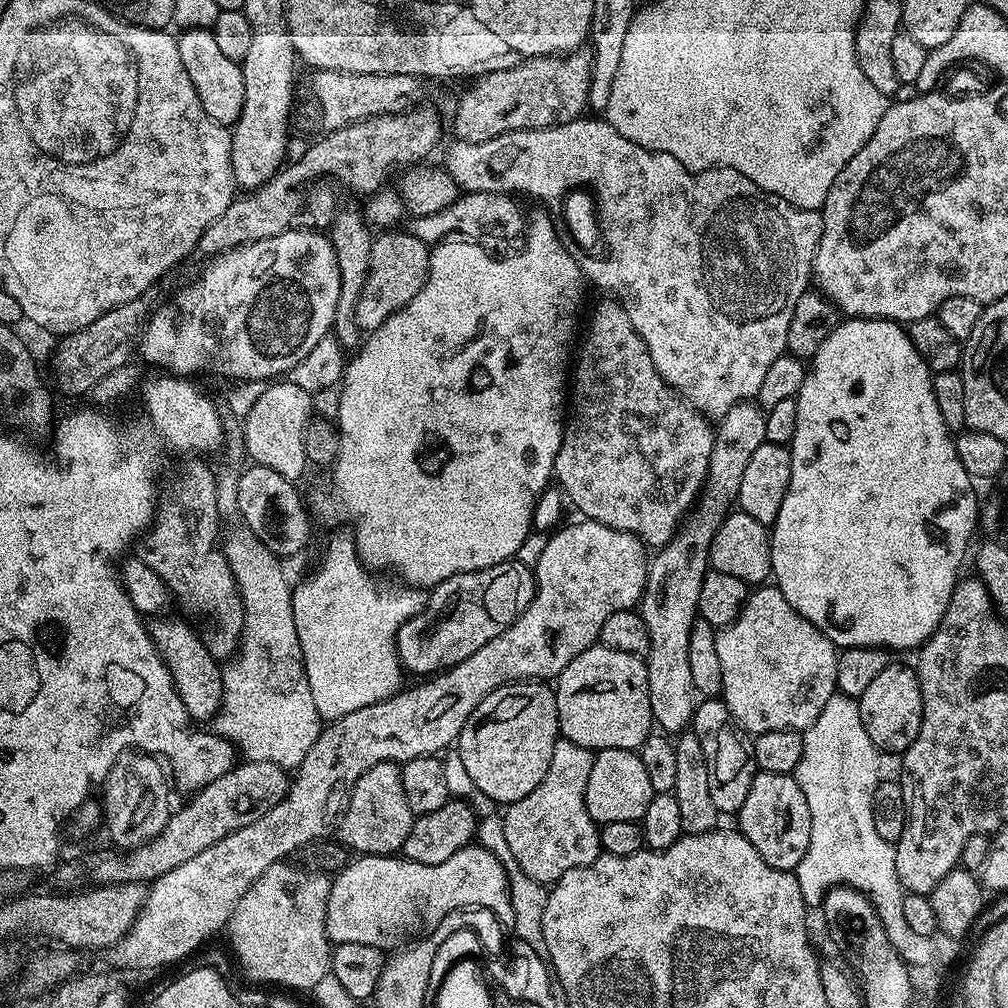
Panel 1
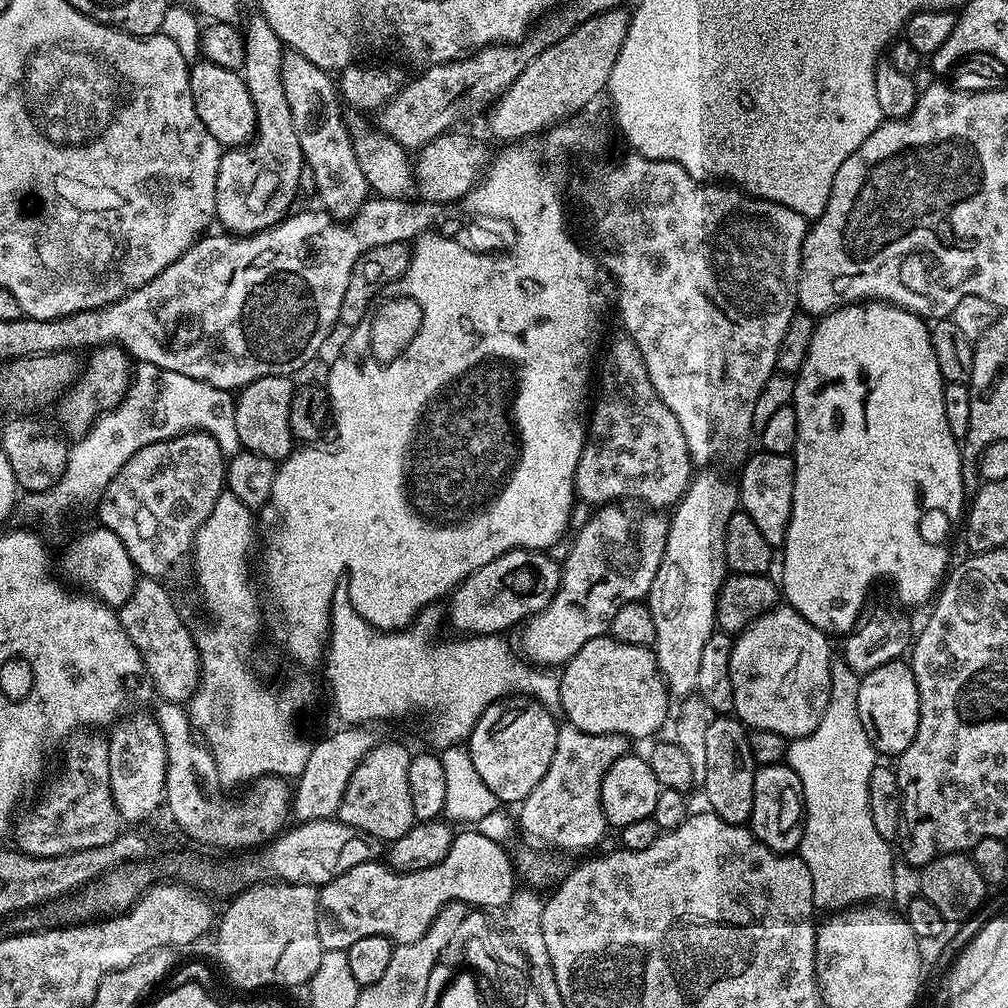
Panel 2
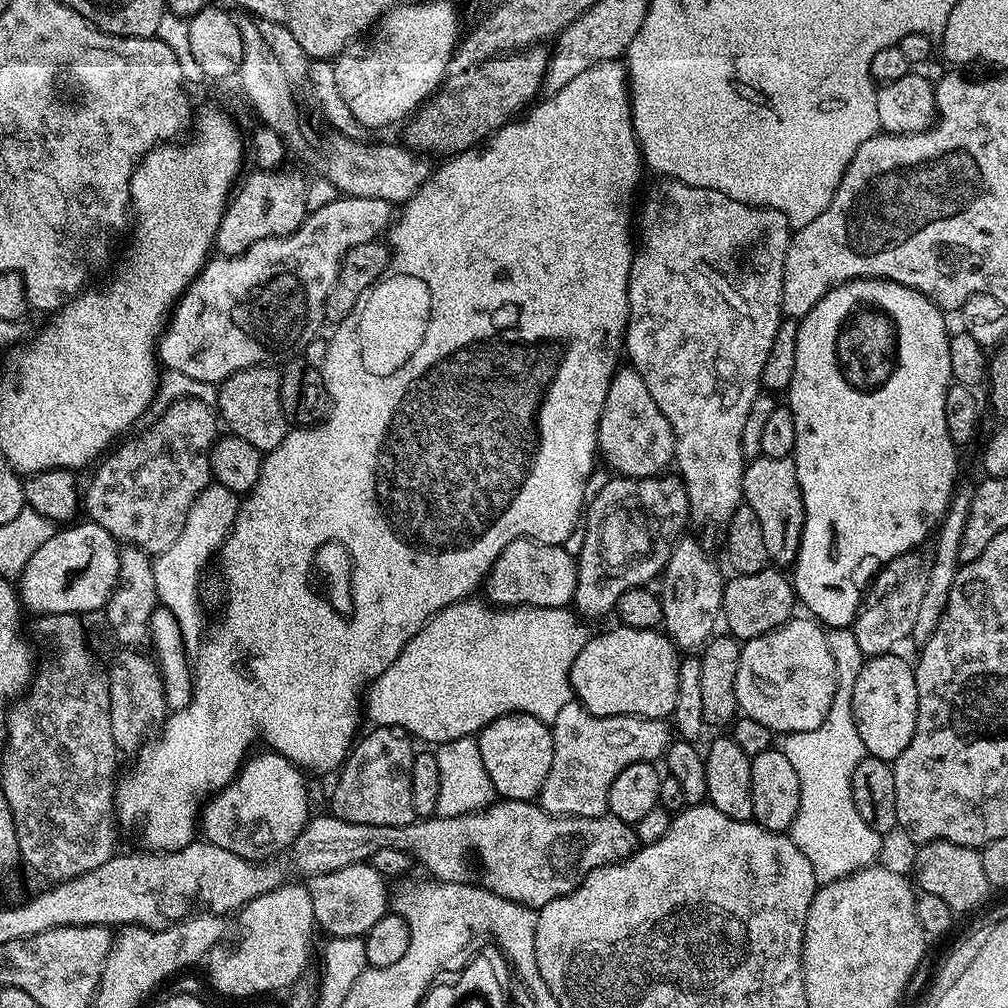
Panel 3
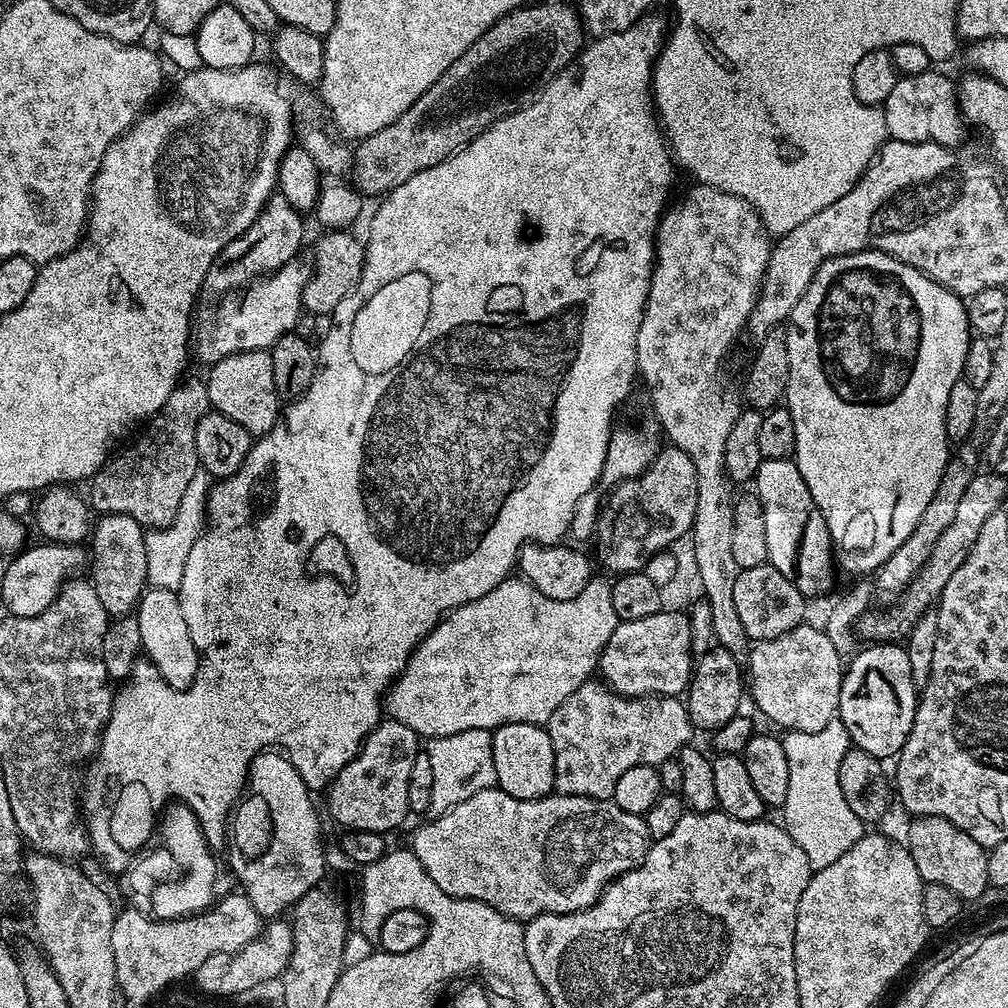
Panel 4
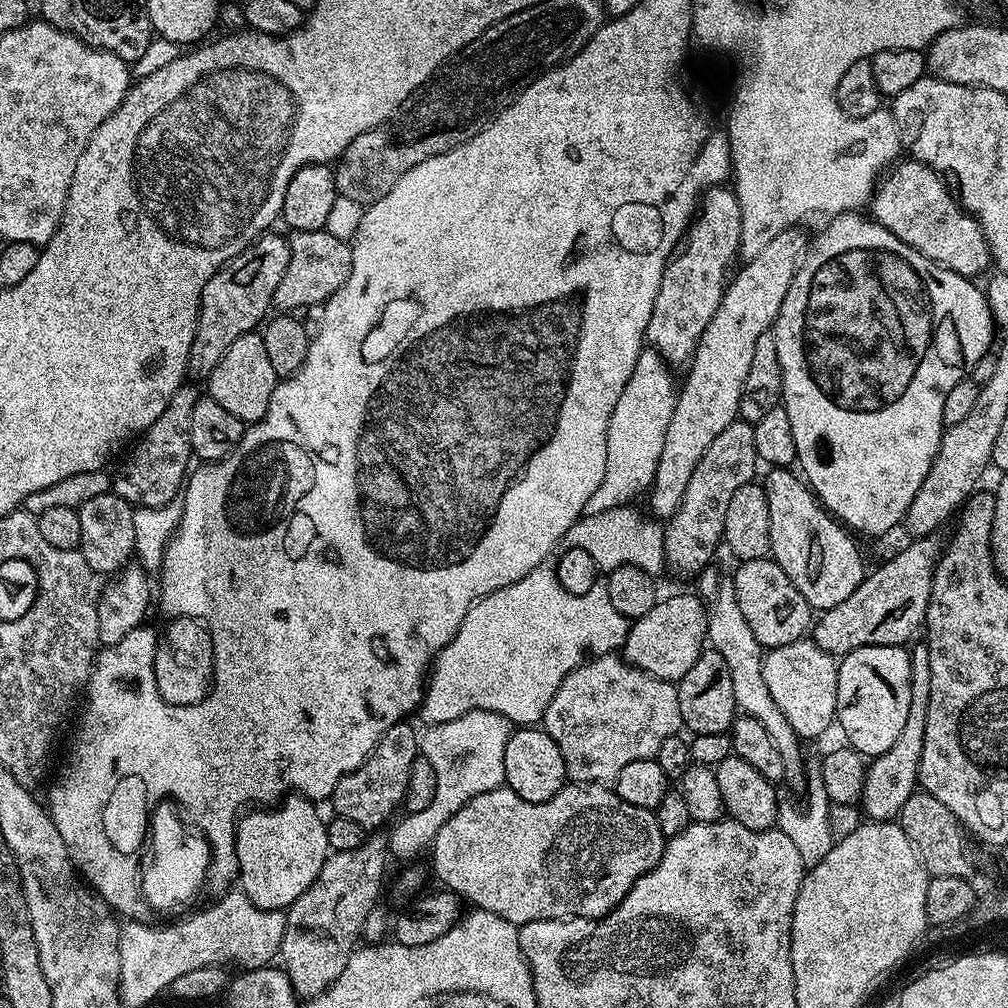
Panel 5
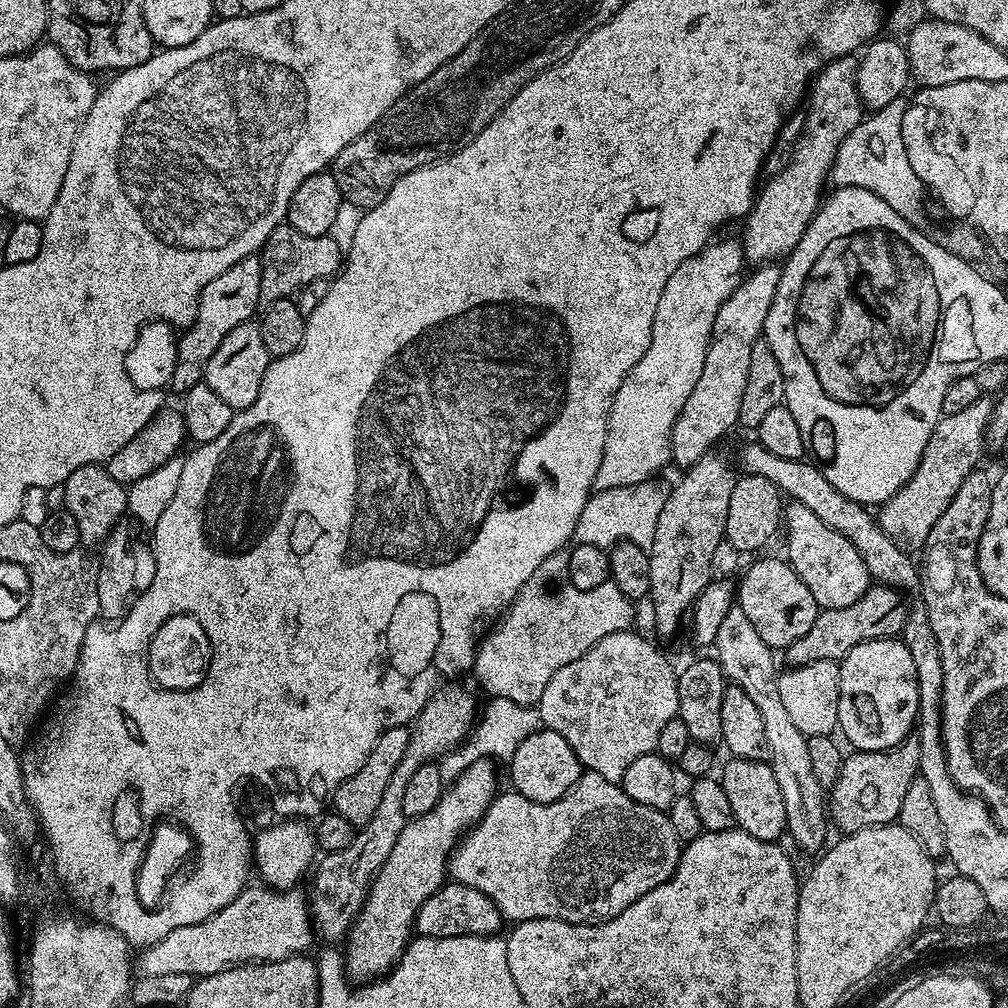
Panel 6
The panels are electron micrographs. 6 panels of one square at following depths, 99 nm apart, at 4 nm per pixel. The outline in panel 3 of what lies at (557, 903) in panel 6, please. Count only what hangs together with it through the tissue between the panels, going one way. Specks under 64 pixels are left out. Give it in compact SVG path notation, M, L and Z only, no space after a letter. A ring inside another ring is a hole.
M500 798L479 811L468 812L464 816L437 815L435 818L417 818L406 826L362 826L346 822L331 814L313 815L302 830L302 834L298 834L298 838L292 843L290 857L292 856L293 866L304 875L304 878L309 878L371 861L375 852L386 846L394 846L394 850L410 853L413 861L419 867L421 864L429 872L425 872L429 877L446 883L465 883L469 879L468 871L476 860L477 866L480 867L478 877L480 887L489 888L491 892L510 902L518 902L530 909L539 910L542 906L554 902L554 898L570 894L584 881L586 874L590 874L596 868L627 860L637 851L638 841L635 827L611 814L594 818L552 816L545 808L540 807L539 803L531 800Z

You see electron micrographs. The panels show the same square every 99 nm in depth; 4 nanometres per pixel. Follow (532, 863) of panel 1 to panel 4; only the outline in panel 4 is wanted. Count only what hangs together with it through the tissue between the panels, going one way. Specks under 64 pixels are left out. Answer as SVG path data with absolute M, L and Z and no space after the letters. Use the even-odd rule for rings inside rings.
M589 682L578 686L578 690L574 690L574 694L570 694L570 698L566 698L566 702L562 702L562 706L558 706L558 710L554 710L546 727L550 734L550 742L554 746L555 791L562 796L589 796L595 800L611 800L614 786L618 786L618 778L622 778L622 774L626 774L626 770L630 770L630 766L638 766L639 764L658 766L662 762L673 759L680 749L691 741L688 739L691 738L692 732L694 733L694 725L692 719L688 717L688 709L683 699L674 696L620 696L603 682Z

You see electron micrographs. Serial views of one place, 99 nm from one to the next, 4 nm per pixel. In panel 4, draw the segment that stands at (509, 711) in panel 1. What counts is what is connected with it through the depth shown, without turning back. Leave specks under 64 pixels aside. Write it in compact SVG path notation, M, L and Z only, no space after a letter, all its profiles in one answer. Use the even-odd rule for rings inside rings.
M514 722L502 724L491 733L493 744L493 766L497 774L496 783L506 794L510 794L519 800L537 800L543 796L553 795L556 787L556 775L554 774L554 746L550 742L550 734L547 727L539 724L527 724L526 722Z

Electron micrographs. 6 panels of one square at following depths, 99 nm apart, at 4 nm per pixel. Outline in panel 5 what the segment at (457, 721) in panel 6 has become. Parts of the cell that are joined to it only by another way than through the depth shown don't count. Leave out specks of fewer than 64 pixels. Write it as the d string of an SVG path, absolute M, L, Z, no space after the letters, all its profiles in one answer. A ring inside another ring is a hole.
M384 834L369 835L358 850L332 852L306 894L286 909L278 960L301 997L311 998L325 992L356 951L361 943L360 931L365 931L365 924L374 912L372 907L380 896L388 860L388 837Z

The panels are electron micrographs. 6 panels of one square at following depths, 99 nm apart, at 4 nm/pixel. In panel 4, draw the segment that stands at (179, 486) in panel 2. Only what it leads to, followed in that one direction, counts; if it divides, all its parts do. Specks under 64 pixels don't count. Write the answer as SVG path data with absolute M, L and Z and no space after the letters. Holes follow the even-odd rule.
M181 379L176 389L170 394L170 398L166 398L162 410L158 410L156 415L147 421L148 429L125 452L117 451L97 470L95 476L91 477L90 504L97 513L105 516L126 514L137 520L145 530L165 528L170 526L170 522L174 522L180 509L182 494L186 494L186 490L193 487L195 480L192 479L195 478L196 472L201 471L195 435L198 434L198 422L202 422L202 418L212 408L207 383L203 379L188 379Z

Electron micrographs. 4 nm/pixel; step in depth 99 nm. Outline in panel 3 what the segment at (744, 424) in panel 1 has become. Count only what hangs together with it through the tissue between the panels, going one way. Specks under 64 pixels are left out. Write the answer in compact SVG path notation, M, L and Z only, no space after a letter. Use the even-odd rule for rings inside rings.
M688 539L677 540L676 547L664 566L658 595L664 619L663 631L677 649L692 654L703 649L717 631L716 620L718 624L724 607L726 576L720 573L719 566L708 557L707 550L698 541Z

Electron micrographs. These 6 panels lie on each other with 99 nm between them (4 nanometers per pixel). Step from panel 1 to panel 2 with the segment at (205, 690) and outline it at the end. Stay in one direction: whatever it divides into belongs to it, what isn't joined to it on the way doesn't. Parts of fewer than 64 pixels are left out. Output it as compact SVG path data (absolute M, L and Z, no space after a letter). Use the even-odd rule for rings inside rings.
M140 578L134 594L118 610L118 615L130 642L138 650L151 687L161 701L187 705L200 685L200 655L193 629L180 617L172 596L156 578Z

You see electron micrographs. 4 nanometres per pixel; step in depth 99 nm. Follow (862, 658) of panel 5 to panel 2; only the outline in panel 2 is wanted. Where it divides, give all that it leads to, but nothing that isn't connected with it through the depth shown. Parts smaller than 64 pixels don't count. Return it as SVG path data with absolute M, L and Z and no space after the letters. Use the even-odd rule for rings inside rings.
M903 659L891 660L886 666L878 666L878 670L860 676L858 718L862 718L862 730L866 730L877 753L884 755L885 752L896 758L914 742L920 721L920 699L911 663Z

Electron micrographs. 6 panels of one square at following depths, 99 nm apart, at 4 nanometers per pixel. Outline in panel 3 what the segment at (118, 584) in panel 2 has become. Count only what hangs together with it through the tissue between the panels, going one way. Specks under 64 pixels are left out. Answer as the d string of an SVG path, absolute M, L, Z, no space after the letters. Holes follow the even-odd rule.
M80 523L56 530L26 562L18 577L18 595L27 611L29 608L46 617L67 612L99 613L107 606L120 577L121 545L102 526Z

